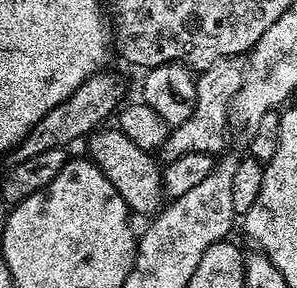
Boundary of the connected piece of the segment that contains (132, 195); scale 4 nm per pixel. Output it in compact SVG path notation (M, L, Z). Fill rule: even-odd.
M115 126L107 127L97 129L87 136L87 158L96 163L98 169L102 169L102 173L106 173L106 181L110 181L110 185L118 189L129 212L136 214L137 211L140 215L148 215L147 217L155 216L166 199L164 189L160 185L161 164L156 164L152 160L155 158L149 152L138 149L138 145L134 145L134 141L126 137L126 133L122 133Z

